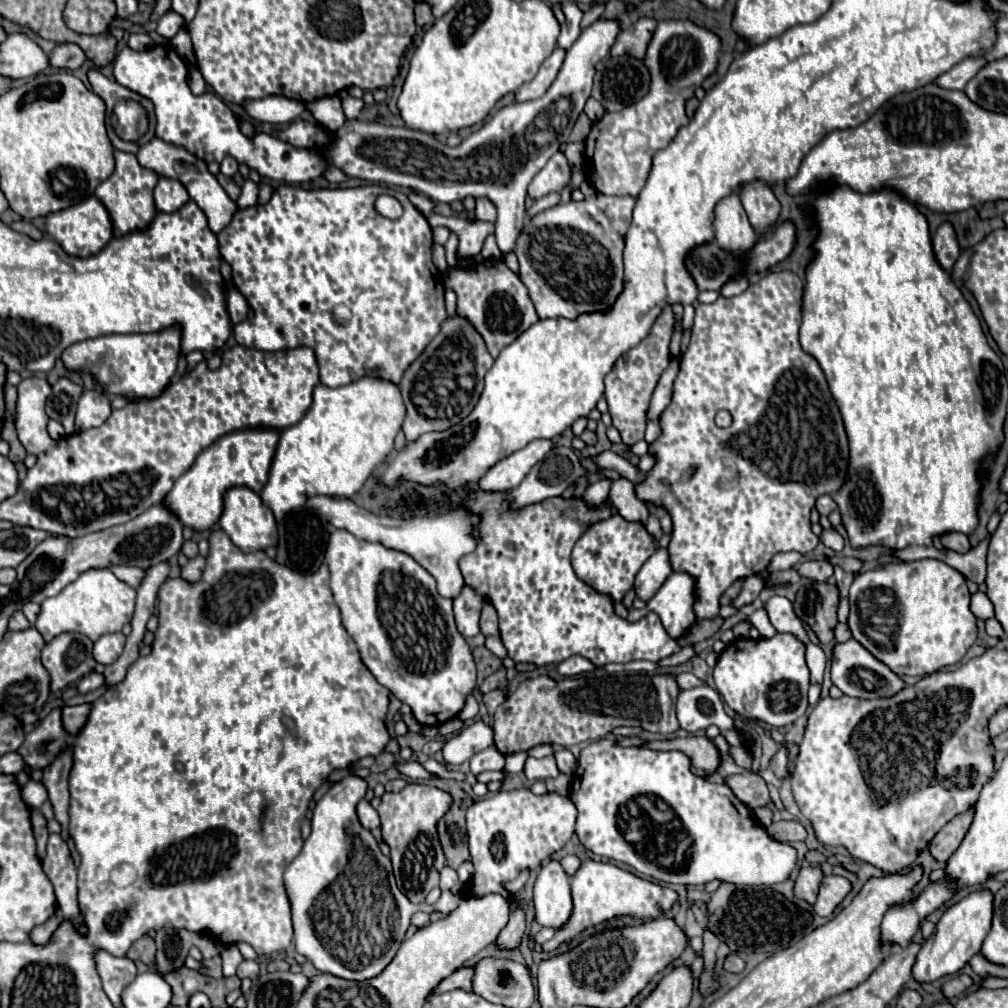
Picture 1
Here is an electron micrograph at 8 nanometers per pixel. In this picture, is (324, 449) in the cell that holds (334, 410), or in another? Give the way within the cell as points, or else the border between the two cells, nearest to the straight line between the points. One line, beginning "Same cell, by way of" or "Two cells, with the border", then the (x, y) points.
Same cell, by way of (324, 430)

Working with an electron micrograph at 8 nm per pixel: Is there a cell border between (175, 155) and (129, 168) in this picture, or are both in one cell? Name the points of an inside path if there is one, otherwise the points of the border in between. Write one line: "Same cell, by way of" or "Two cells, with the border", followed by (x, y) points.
Two cells, with the border (135, 154), (136, 158), (138, 159), (138, 162), (144, 168), (147, 168), (149, 171), (155, 172), (159, 177)

